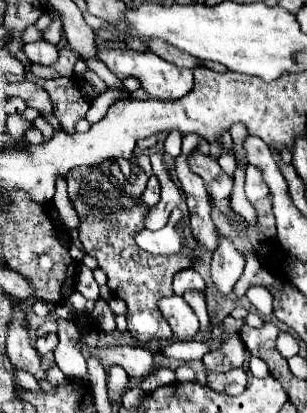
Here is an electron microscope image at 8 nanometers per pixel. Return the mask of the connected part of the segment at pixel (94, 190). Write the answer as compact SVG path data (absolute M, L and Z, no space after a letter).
M78 167L78 169L74 169L74 171L70 171L66 175L66 181L68 181L70 201L72 201L78 217L80 217L80 229L78 229L80 241L82 241L86 253L90 257L94 257L98 261L100 269L108 275L108 287L112 289L112 293L126 301L126 305L128 305L128 315L126 315L128 317L128 331L132 333L132 337L136 337L138 341L144 341L144 343L154 341L154 339L170 339L172 331L170 331L166 319L162 317L156 301L162 299L164 295L172 295L174 293L172 291L172 277L174 277L174 273L180 271L180 269L186 269L186 267L194 267L198 257L188 247L182 247L182 251L176 253L176 255L152 255L152 253L142 251L134 243L134 237L136 237L138 231L144 229L144 219L146 219L148 207L138 207L136 205L136 207L132 207L128 211L122 211L118 207L118 197L122 195L122 191L114 189L112 183L108 181L108 177L102 175L96 167Z

